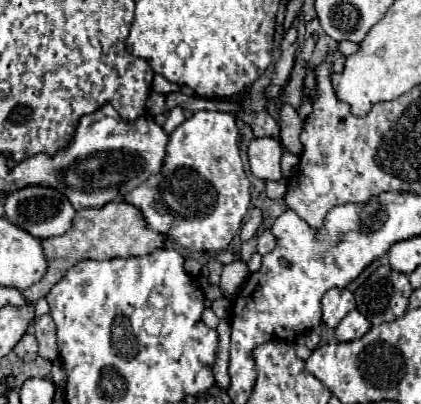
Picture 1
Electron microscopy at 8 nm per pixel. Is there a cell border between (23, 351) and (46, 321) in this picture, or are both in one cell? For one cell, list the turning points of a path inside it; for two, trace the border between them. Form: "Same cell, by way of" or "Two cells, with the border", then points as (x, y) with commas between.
Two cells, with the border (31, 331), (34, 333), (34, 336), (36, 337), (39, 346), (39, 355)

